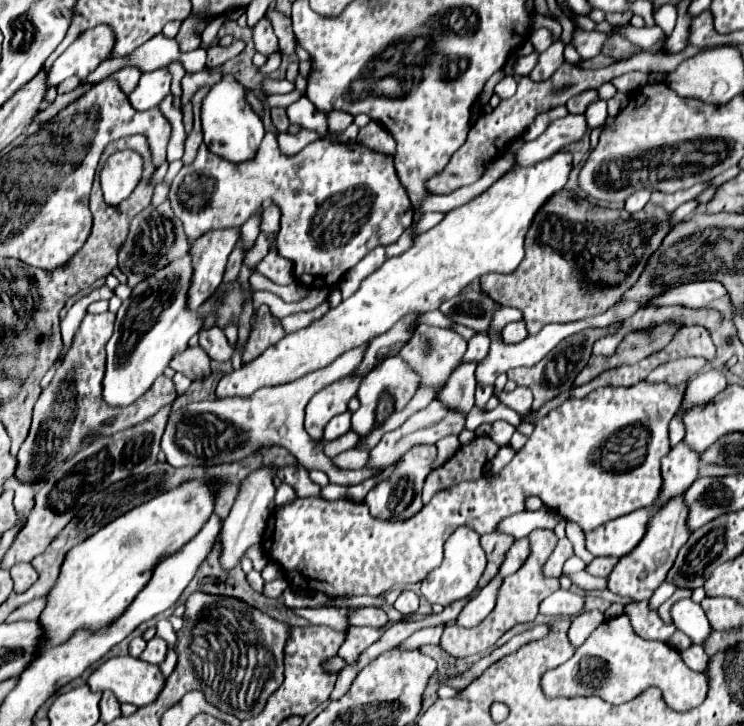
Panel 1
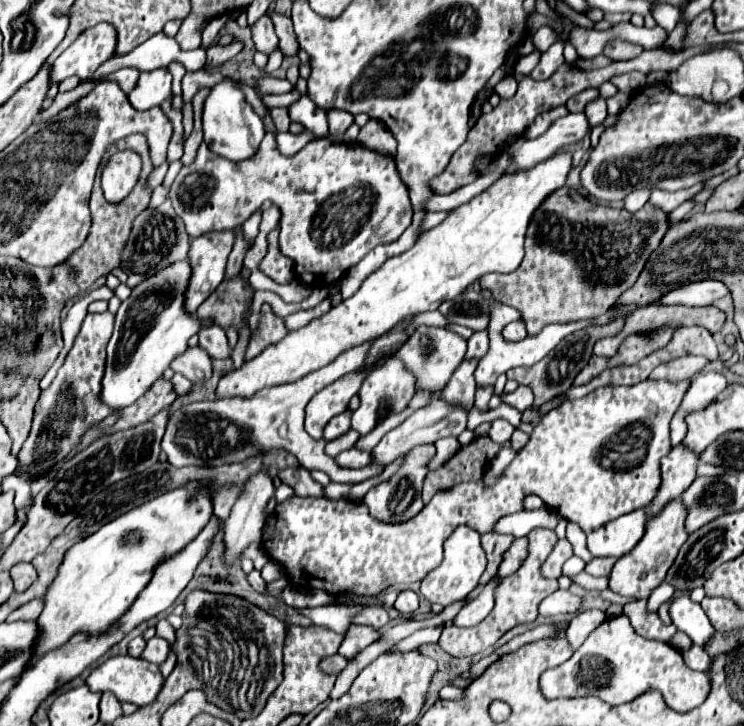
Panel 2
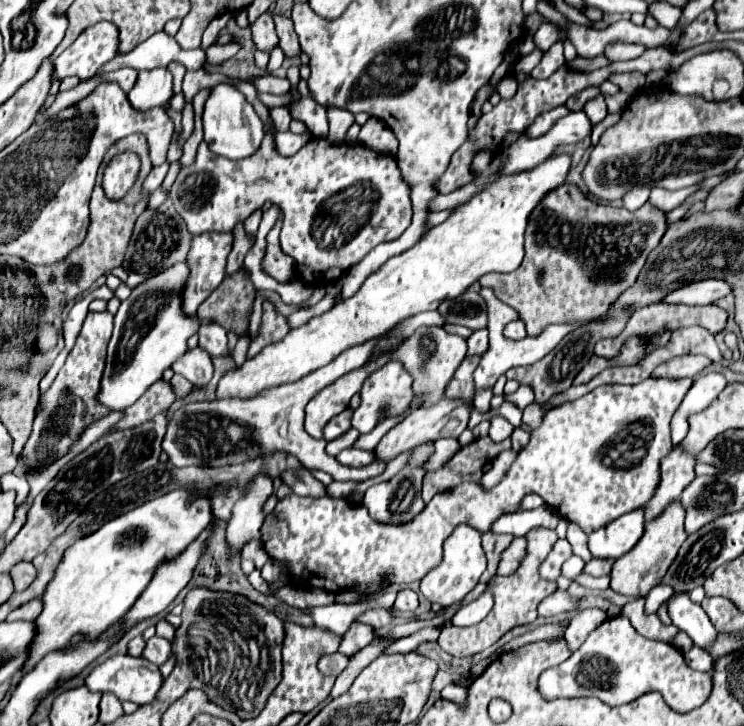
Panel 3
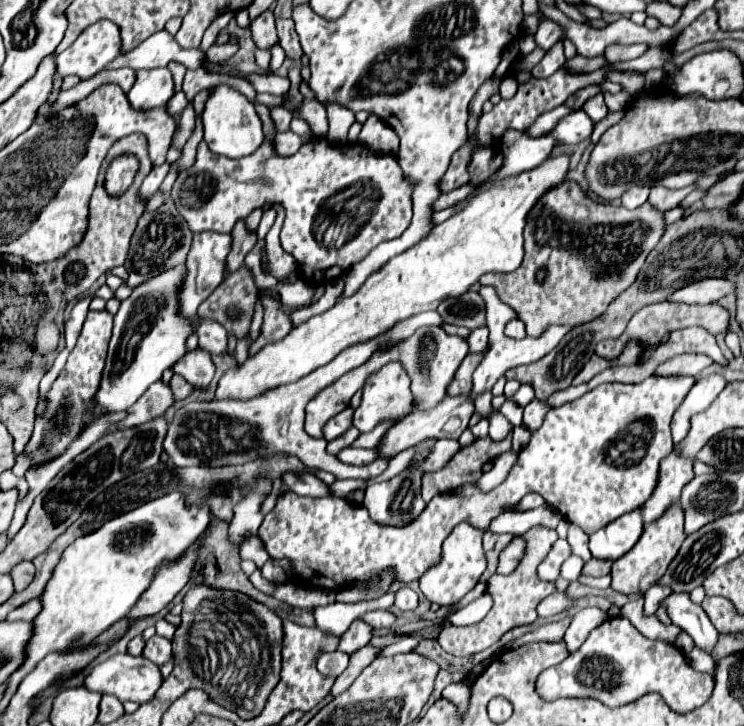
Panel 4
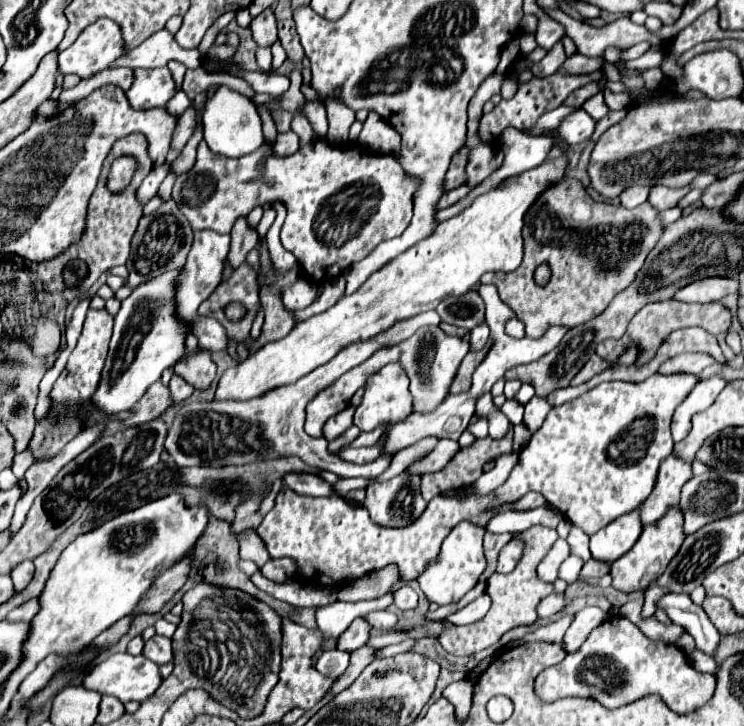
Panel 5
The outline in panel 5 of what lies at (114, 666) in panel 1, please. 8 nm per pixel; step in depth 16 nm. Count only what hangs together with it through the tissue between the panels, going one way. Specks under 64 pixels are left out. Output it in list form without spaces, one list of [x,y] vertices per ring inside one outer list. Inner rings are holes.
[[[128,652],[124,654],[112,654],[110,658],[106,658],[104,662],[96,664],[86,676],[84,676],[84,688],[100,692],[100,694],[112,694],[116,698],[120,698],[122,702],[134,700],[134,702],[146,702],[162,684],[162,676],[158,672],[158,666],[152,664],[148,658],[140,656],[132,656]]]

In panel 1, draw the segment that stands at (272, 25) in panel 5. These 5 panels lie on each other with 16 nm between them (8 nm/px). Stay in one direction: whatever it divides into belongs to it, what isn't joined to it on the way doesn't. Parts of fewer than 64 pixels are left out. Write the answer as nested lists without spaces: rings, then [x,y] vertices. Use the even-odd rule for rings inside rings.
[[[260,20],[260,24],[256,24],[256,28],[252,30],[254,32],[254,44],[256,44],[256,52],[264,54],[264,56],[270,56],[274,52],[280,52],[278,48],[278,40],[272,32],[272,26],[268,24],[268,20]]]

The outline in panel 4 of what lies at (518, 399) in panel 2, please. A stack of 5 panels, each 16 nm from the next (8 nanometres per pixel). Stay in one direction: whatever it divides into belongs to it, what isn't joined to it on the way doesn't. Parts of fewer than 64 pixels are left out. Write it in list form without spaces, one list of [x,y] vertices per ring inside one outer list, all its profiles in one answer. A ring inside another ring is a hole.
[[[522,384],[519,388],[518,392],[514,394],[514,396],[510,396],[508,400],[512,400],[512,402],[516,402],[520,408],[524,408],[526,404],[530,404],[532,400],[534,400],[535,393],[532,388],[530,388],[530,385]]]

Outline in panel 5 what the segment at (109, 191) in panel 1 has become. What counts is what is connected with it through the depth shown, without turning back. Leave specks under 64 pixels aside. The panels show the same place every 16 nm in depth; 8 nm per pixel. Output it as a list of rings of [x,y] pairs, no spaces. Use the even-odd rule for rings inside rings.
[[[132,156],[116,158],[110,166],[110,172],[108,172],[108,182],[106,182],[108,190],[112,194],[120,194],[132,182],[132,176],[134,176],[136,168],[138,168],[136,158],[132,158]]]

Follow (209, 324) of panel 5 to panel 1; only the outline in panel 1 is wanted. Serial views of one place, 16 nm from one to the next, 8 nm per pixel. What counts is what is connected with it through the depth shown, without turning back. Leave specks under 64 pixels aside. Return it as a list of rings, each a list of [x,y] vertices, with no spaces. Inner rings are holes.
[[[220,326],[210,328],[208,332],[200,332],[200,348],[210,356],[210,360],[216,362],[228,362],[234,354],[234,348],[228,344]]]

